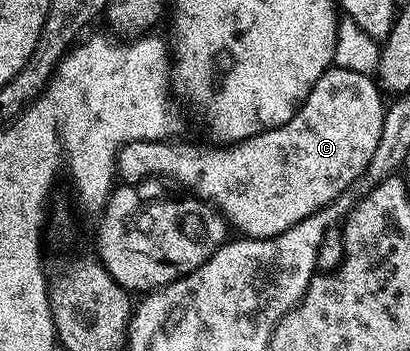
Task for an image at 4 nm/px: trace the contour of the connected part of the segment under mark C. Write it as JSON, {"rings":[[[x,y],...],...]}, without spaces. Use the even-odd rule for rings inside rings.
{"rings":[[[330,68],[317,81],[307,100],[297,109],[297,115],[287,124],[265,130],[241,142],[221,144],[218,150],[196,150],[193,146],[176,146],[173,140],[132,142],[117,151],[117,178],[125,184],[141,184],[144,178],[166,178],[178,182],[182,191],[208,204],[224,215],[225,221],[238,235],[247,238],[270,238],[287,232],[299,220],[323,209],[365,173],[379,135],[383,133],[386,99],[370,75]]]}

